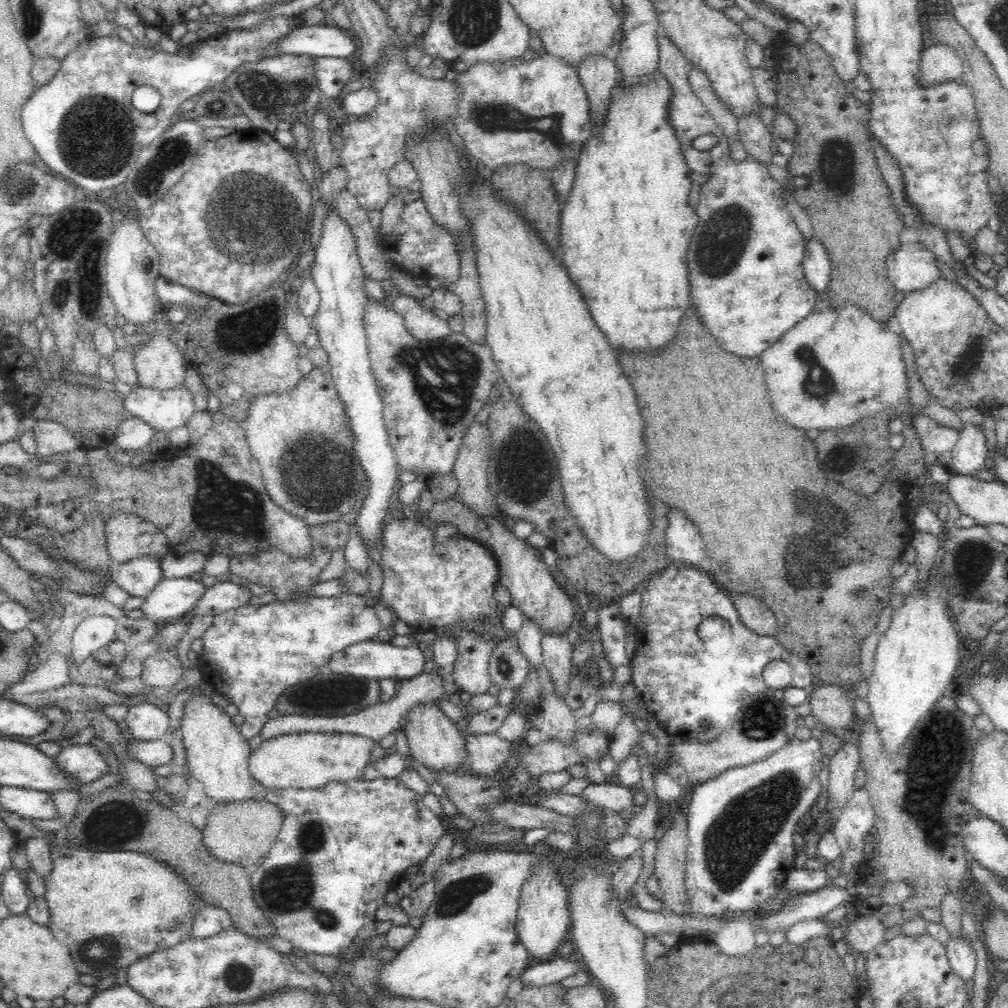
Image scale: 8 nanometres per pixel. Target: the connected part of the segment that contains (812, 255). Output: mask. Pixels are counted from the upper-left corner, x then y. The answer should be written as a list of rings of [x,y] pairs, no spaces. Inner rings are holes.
[[[812,238],[806,243],[803,273],[806,282],[816,291],[816,294],[819,295],[828,290],[831,264],[824,245],[816,238]]]

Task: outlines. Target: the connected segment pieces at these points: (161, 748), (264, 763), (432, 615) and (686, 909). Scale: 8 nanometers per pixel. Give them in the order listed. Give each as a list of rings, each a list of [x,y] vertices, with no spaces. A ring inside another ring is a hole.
[[[169,738],[151,741],[129,739],[126,749],[128,749],[128,755],[132,755],[134,759],[142,761],[154,769],[163,764],[169,764],[172,760]]]
[[[314,731],[288,733],[264,739],[260,746],[251,752],[248,768],[254,781],[267,789],[323,789],[329,782],[346,782],[360,778],[365,766],[370,763],[370,753],[375,742],[357,734]]]
[[[390,520],[384,527],[384,548],[382,548],[383,587],[380,601],[383,602],[397,616],[415,631],[434,631],[436,628],[450,629],[448,635],[454,637],[458,651],[457,658],[452,664],[452,676],[459,692],[468,692],[471,695],[488,693],[491,687],[489,675],[490,657],[496,640],[487,633],[482,633],[484,619],[495,615],[500,605],[495,599],[495,590],[498,589],[498,565],[488,548],[476,544],[468,538],[454,536],[445,544],[434,542],[435,527],[426,520],[414,522]]]
[[[679,808],[674,810],[674,825],[664,832],[664,836],[655,851],[655,873],[654,876],[659,883],[661,900],[664,908],[678,915],[688,915],[692,913],[690,899],[688,899],[688,889],[686,889],[686,861],[687,861],[687,823],[685,814],[679,812]]]

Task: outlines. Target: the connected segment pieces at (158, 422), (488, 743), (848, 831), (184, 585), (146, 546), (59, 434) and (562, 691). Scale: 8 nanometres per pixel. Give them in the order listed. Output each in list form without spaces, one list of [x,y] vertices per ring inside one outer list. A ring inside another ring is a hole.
[[[137,384],[130,396],[123,397],[123,404],[132,418],[140,418],[156,433],[172,434],[174,429],[184,427],[195,412],[186,387],[160,391]]]
[[[466,718],[457,722],[457,727],[466,741],[465,768],[478,774],[494,777],[494,774],[500,770],[500,766],[505,768],[506,760],[510,758],[510,752],[512,752],[511,743],[498,737],[496,732],[472,734],[466,729],[466,722]]]
[[[855,788],[848,802],[843,806],[839,819],[832,822],[832,831],[841,848],[841,874],[831,879],[830,884],[835,888],[847,888],[848,876],[856,874],[856,868],[863,860],[865,849],[864,837],[872,828],[874,809],[869,799],[868,791]]]
[[[163,576],[154,590],[145,596],[140,606],[145,620],[152,620],[158,626],[184,616],[192,610],[196,600],[204,594],[202,581],[190,577],[166,578]]]
[[[116,513],[103,527],[107,552],[115,567],[144,556],[163,559],[170,553],[161,530],[138,515]]]
[[[44,420],[36,424],[33,430],[37,443],[36,454],[43,460],[50,460],[53,456],[77,449],[72,433],[58,422]]]
[[[544,633],[541,638],[543,666],[553,683],[553,691],[564,701],[572,682],[572,663],[570,662],[572,646],[568,643],[567,635]]]

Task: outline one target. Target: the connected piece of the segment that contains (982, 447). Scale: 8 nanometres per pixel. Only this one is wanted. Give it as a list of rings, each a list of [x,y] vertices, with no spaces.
[[[966,423],[964,430],[959,432],[959,440],[950,452],[951,458],[945,466],[950,477],[954,475],[966,476],[989,469],[988,453],[986,448],[984,430],[979,430]]]

